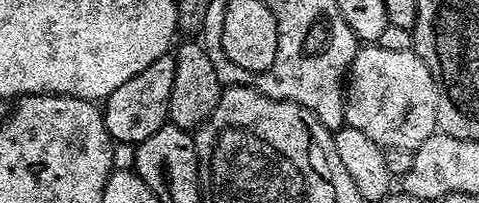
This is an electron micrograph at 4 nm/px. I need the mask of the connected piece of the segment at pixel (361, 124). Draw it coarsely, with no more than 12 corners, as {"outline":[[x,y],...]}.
{"outline":[[358,48],[345,122],[381,148],[437,131],[438,87],[413,50]]}

